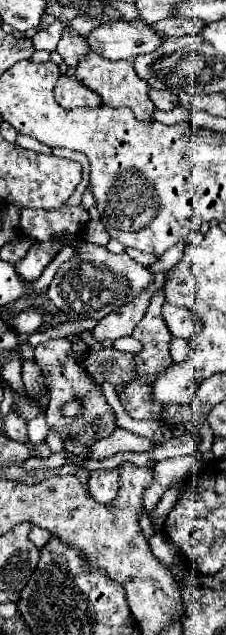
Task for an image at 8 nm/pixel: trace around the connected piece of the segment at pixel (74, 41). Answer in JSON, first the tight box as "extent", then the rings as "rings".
{"extent":[56,23,88,67],"rings":[[[64,23],[64,37],[58,41],[56,51],[62,55],[68,67],[74,67],[78,57],[82,57],[82,53],[88,51],[88,41],[86,37],[80,37],[74,29],[70,29],[68,23]]]}

